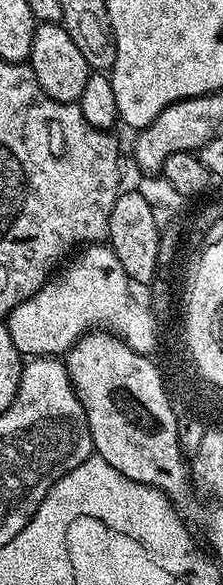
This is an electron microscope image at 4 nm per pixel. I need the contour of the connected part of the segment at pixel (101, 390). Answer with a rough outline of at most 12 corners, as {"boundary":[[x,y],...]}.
{"boundary":[[116,334],[67,350],[97,456],[182,503],[159,366]]}

